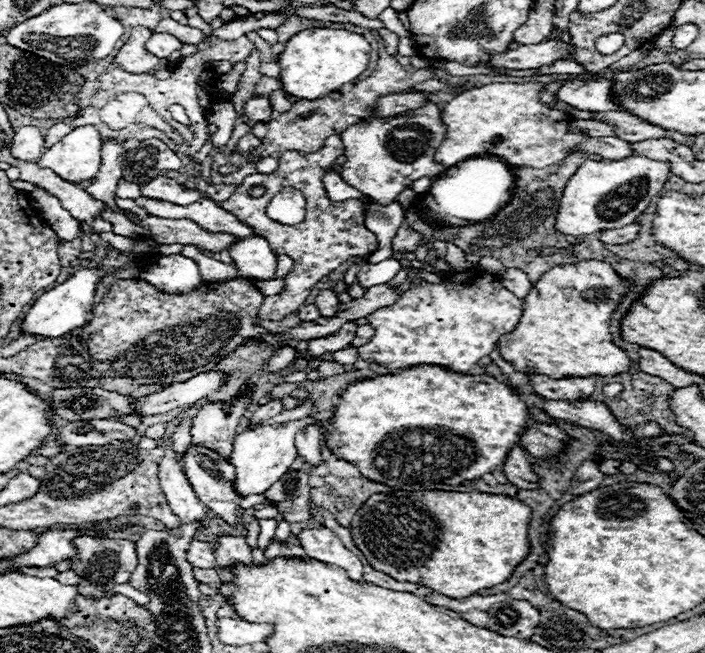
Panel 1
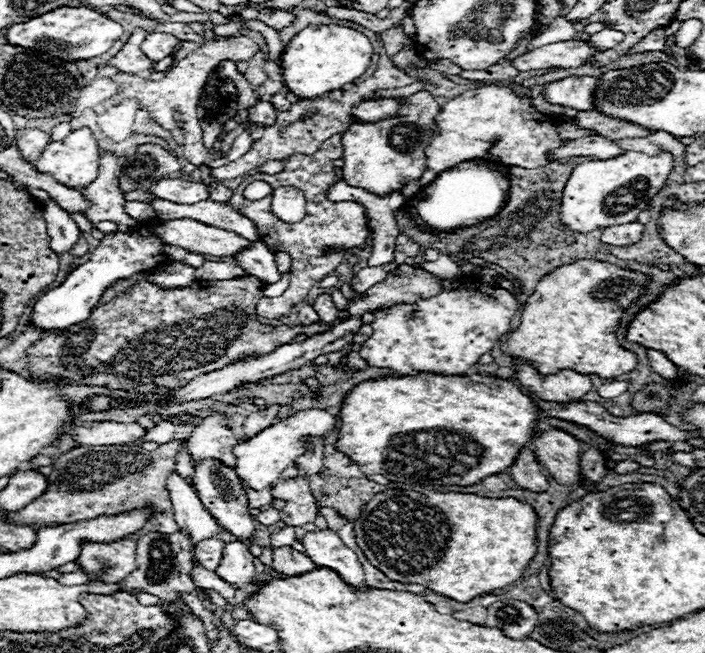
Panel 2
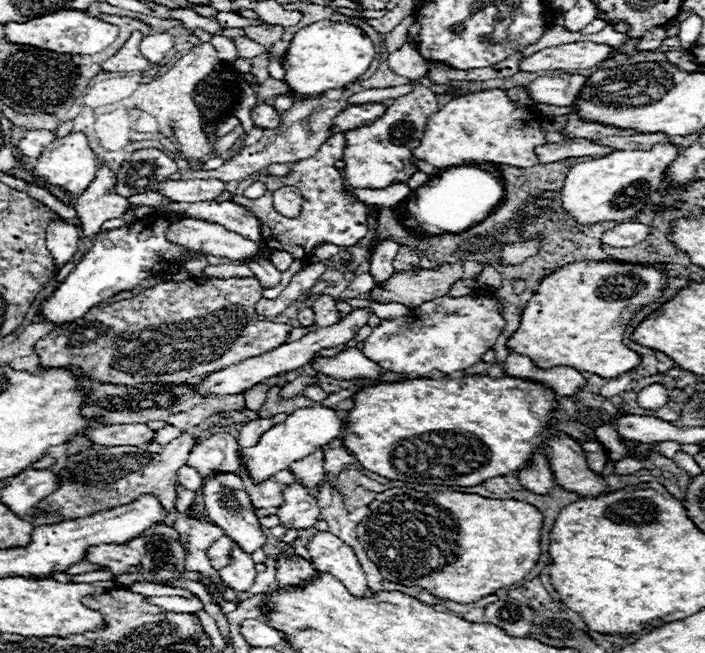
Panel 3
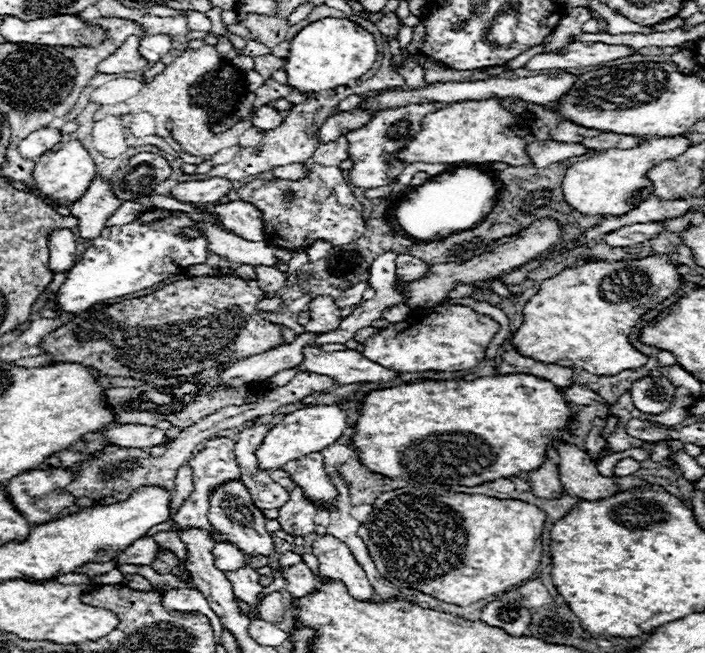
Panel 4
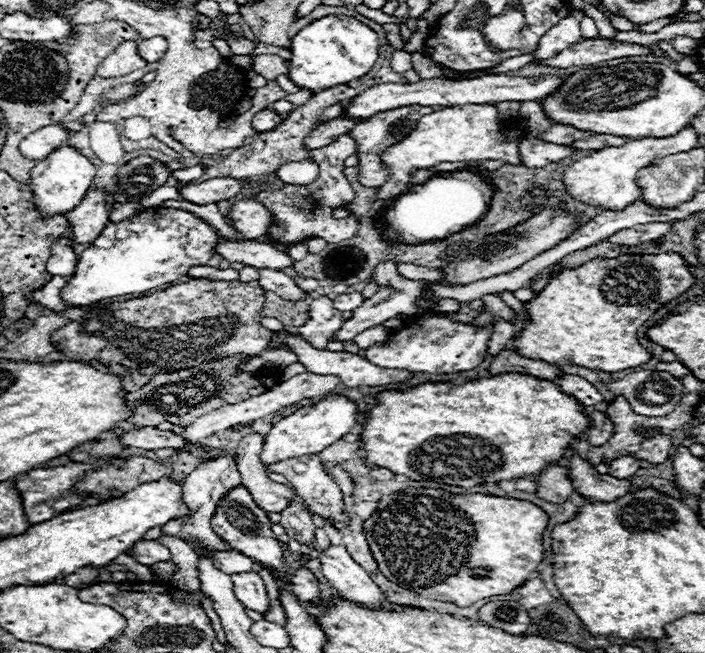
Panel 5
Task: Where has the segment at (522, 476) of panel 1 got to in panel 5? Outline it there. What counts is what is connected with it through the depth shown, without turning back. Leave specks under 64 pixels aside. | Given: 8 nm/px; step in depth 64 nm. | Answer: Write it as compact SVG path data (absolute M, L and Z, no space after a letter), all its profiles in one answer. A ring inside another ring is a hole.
M550 464L544 472L536 476L536 494L540 498L548 498L548 502L564 502L564 498L570 498L574 488L572 482L566 476L566 468Z

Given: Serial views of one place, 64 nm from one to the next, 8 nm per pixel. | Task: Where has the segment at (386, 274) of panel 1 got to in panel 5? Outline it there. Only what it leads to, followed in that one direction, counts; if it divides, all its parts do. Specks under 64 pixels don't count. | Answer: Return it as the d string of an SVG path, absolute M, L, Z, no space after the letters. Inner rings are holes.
M350 292L350 294L340 294L336 300L334 300L334 306L336 310L354 310L362 304L362 294L360 292Z

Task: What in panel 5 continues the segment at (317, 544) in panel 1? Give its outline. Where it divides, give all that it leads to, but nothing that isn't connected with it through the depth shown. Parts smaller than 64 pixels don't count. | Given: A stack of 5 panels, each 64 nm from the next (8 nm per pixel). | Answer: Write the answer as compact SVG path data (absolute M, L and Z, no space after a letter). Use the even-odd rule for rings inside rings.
M330 546L318 554L322 562L322 574L340 596L364 606L384 606L388 604L380 588L370 580L370 576L358 566L348 554L346 546Z

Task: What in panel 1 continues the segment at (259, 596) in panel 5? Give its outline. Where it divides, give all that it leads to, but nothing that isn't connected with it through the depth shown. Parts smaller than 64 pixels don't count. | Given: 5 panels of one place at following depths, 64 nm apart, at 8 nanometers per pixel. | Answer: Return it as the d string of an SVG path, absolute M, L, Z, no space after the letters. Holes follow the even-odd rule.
M232 534L218 536L214 554L220 570L226 570L230 562L252 564L252 554L250 554L250 546L246 544L246 536L232 536Z

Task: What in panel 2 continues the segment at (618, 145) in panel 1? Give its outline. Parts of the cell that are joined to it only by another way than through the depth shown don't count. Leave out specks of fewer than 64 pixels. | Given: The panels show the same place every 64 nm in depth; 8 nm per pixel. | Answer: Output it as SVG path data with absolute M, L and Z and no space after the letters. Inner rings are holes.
M604 136L578 138L578 140L568 142L564 148L552 152L556 160L568 158L568 156L596 156L600 160L608 160L608 158L616 158L618 154L624 154L624 150L614 140L604 138Z

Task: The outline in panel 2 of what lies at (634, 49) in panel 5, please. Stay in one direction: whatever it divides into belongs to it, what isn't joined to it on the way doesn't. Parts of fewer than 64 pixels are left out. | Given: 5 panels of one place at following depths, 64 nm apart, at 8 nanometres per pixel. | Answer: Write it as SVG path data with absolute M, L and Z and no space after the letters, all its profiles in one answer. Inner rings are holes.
M554 42L534 50L524 52L522 56L512 60L512 66L520 72L528 70L542 70L542 68L578 68L586 64L586 58L598 48L590 48L584 42Z

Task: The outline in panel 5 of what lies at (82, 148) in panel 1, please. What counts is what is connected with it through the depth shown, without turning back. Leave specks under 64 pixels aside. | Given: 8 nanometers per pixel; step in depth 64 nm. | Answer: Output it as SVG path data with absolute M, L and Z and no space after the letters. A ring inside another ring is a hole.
M60 146L46 158L42 158L32 170L30 170L30 188L36 198L36 206L40 212L48 214L66 214L70 212L90 190L94 178L96 178L96 168L94 164L82 156L76 148L72 146Z

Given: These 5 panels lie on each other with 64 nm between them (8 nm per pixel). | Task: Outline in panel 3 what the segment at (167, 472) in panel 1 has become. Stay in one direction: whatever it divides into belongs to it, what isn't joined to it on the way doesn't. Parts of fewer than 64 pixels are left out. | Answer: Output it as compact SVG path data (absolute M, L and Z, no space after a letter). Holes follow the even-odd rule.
M178 482L174 484L176 488L176 522L174 528L180 534L180 540L186 546L186 570L194 570L204 574L206 578L214 580L214 582L222 582L222 578L218 578L220 574L216 570L212 570L208 558L206 558L206 548L210 546L210 542L214 542L214 538L224 536L224 530L214 526L212 522L208 522L208 518L196 518L192 516L192 504L196 494L192 490L182 488Z

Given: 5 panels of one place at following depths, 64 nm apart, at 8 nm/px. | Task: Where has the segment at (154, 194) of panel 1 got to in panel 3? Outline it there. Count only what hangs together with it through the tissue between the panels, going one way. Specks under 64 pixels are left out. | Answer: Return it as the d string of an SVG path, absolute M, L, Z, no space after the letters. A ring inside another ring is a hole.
M164 180L158 192L172 202L206 202L214 200L224 190L220 180Z

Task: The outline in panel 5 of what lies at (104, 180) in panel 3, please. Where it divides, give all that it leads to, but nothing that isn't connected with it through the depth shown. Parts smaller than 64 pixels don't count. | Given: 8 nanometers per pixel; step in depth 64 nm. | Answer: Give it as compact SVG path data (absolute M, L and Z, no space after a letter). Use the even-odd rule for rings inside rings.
M92 186L92 190L88 190L82 202L66 214L66 218L72 222L72 242L94 242L94 238L108 224L108 216L110 206L106 202L106 192L98 186Z

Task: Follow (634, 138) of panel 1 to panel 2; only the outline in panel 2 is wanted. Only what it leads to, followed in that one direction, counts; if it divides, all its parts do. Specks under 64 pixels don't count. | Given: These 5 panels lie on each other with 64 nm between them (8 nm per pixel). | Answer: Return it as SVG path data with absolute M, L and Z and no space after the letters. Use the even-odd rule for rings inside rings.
M596 110L590 112L578 112L576 118L578 126L582 128L592 128L596 132L600 132L600 136L608 136L608 138L646 138L648 134L654 134L652 130L644 130L642 126L636 126L632 122L620 120L620 118L612 118L606 114L600 114Z

